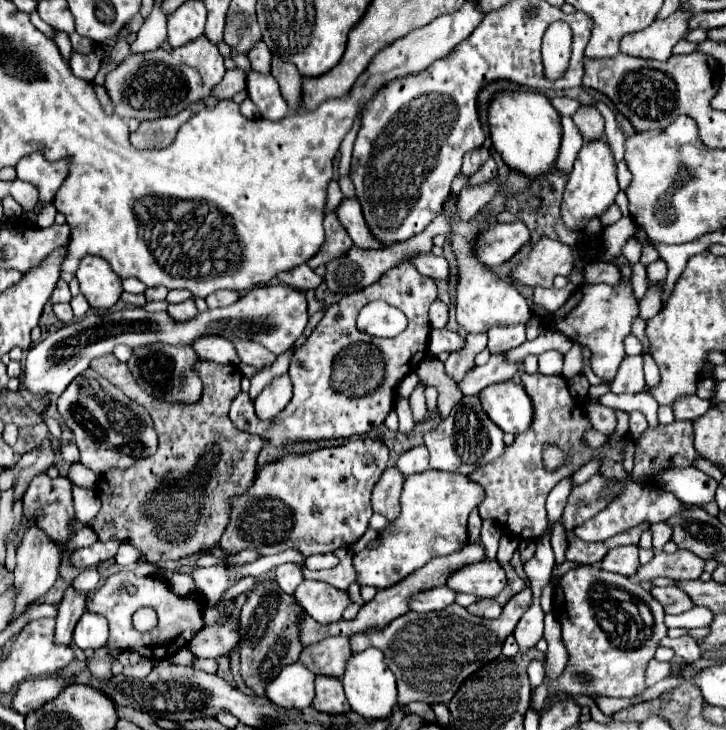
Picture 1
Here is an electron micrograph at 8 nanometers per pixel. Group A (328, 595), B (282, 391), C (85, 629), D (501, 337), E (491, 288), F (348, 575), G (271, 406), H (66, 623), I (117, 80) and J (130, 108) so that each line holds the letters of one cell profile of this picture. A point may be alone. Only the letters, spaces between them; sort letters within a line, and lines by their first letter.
A
B G
C
D
E
F
H
I J

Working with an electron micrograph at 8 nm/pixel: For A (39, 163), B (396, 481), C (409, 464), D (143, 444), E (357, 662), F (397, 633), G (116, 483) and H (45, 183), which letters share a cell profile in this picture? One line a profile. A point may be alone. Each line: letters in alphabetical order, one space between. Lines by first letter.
A H
B
C
D
E
F
G

